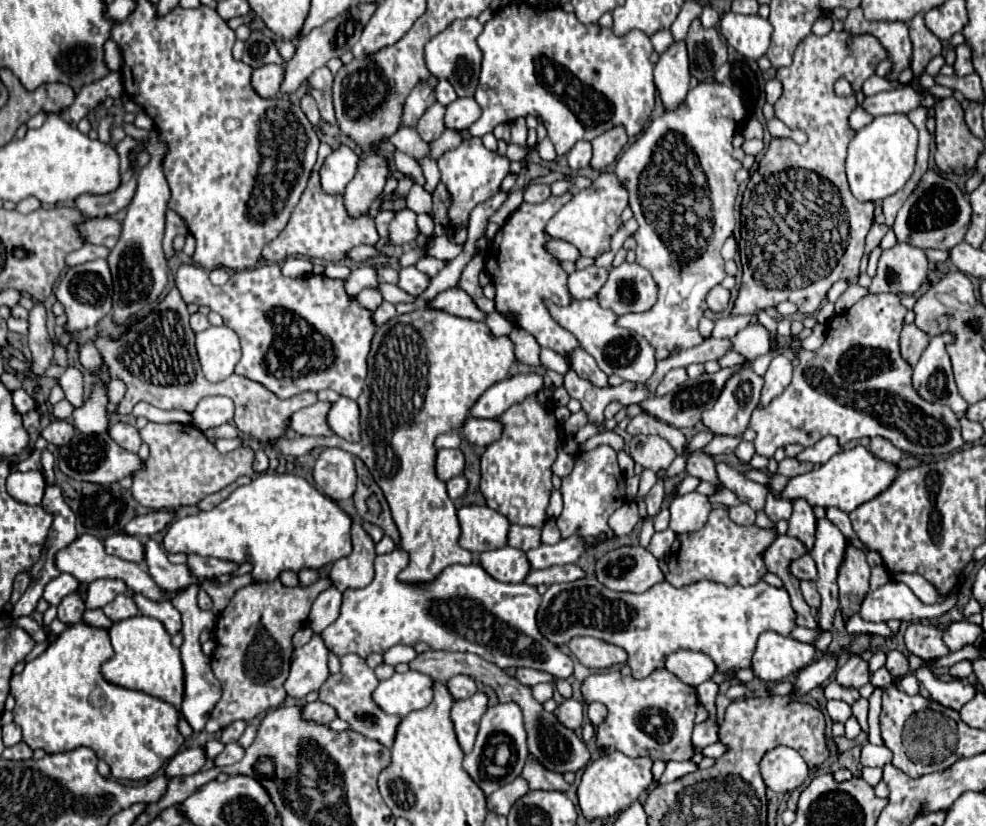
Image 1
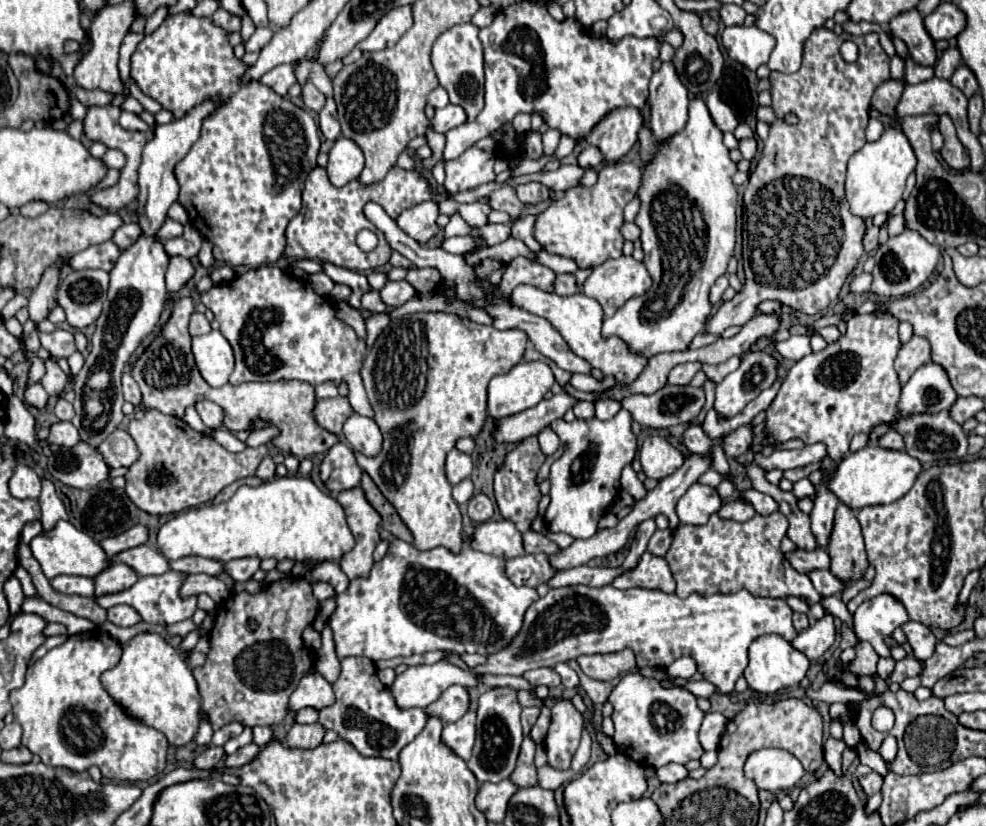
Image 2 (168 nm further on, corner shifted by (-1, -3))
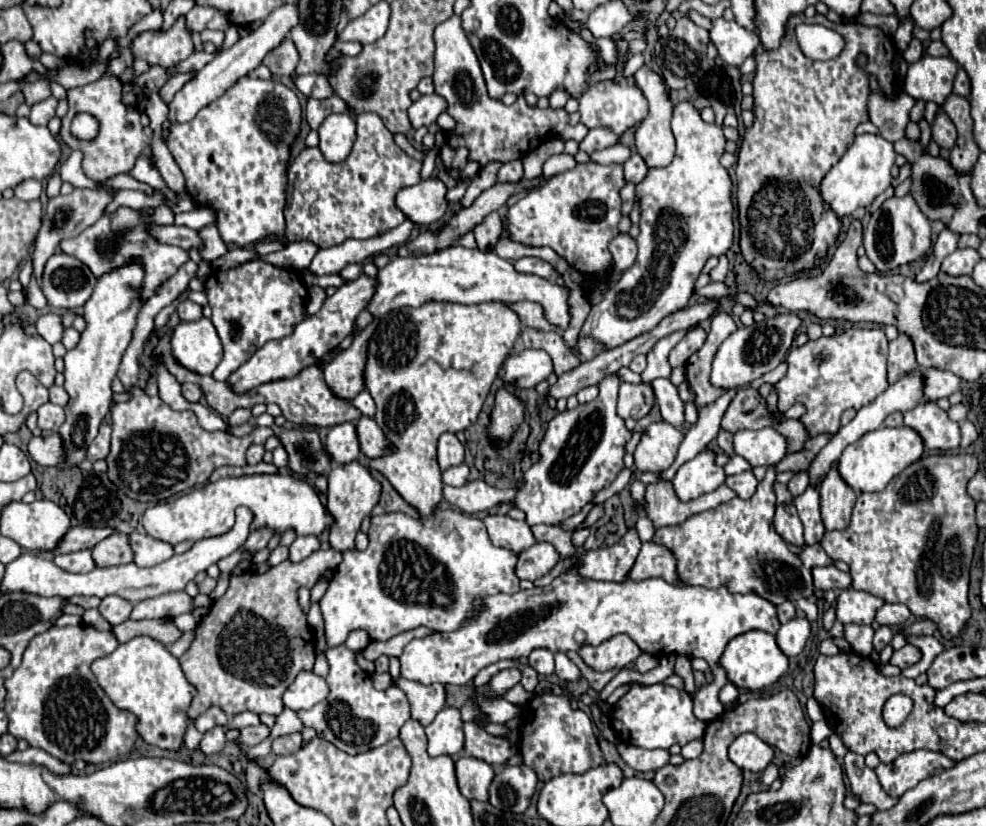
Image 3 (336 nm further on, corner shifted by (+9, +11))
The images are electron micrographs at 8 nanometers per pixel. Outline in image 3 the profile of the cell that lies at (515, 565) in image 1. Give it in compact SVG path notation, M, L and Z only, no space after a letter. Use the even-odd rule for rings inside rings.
M535 542L531 548L519 552L515 574L521 580L537 580L543 574L547 574L555 562L559 560L559 554L549 542Z

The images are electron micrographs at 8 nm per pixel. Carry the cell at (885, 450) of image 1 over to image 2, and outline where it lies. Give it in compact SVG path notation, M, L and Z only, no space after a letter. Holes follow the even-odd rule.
M895 430L887 432L885 436L881 436L879 446L889 448L889 450L903 450L903 448L905 448L905 444L903 444L903 436L901 436L899 432L895 432Z

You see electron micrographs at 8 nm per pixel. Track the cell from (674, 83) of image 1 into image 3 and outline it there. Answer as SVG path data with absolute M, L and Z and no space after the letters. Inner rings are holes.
M641 66L637 72L635 72L635 82L637 86L641 88L641 92L645 94L647 102L649 102L649 114L647 118L641 122L641 126L637 128L637 134L635 134L635 140L637 140L637 152L643 156L643 160L647 162L649 168L655 168L655 166L667 166L671 160L673 160L673 154L675 154L675 138L673 138L673 132L671 132L671 116L673 116L673 102L669 98L669 88L665 86L665 80L649 70L647 66Z

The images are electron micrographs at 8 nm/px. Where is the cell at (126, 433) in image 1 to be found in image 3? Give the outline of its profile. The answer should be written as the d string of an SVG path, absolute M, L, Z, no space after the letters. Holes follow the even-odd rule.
M101 424L99 426L99 434L97 438L91 442L91 446L87 448L87 460L91 462L97 462L97 460L105 460L107 454L109 454L109 442L111 442L111 424Z

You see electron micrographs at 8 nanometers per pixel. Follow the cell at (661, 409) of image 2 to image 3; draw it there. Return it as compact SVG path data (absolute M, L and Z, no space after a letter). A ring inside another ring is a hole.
M621 382L619 386L619 404L617 404L617 414L621 418L643 418L651 412L655 406L655 394L651 384L627 384Z

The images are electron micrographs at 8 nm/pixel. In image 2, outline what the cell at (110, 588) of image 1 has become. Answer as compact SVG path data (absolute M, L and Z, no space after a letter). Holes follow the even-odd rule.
M113 560L111 566L107 566L103 572L95 576L95 594L107 594L107 592L121 592L131 588L137 582L137 572L129 568L127 564Z

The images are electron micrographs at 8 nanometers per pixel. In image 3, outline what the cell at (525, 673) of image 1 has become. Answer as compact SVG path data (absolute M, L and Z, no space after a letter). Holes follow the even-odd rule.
M545 648L533 650L527 660L529 660L529 666L533 670L537 670L539 676L551 676L553 670L555 670L555 666L553 666L553 652L549 652Z

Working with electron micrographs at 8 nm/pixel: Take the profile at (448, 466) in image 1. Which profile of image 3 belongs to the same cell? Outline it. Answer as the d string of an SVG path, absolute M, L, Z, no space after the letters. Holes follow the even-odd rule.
M443 434L439 438L437 452L439 452L441 470L447 470L447 468L463 462L463 444L457 440L455 434Z

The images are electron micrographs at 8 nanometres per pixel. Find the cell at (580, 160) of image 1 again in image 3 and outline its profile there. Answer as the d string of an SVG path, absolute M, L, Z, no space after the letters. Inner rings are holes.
M593 128L593 130L589 130L589 134L579 144L579 150L591 154L593 150L601 150L601 148L613 146L617 142L619 142L619 136L613 134L611 130L607 130L607 128Z

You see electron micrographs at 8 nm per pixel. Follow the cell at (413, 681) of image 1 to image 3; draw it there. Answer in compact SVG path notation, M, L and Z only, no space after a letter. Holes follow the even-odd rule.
M575 572L561 574L553 580L553 584L543 586L543 588L531 588L531 590L519 590L517 594L497 594L489 596L477 602L481 610L471 618L465 620L461 630L457 632L435 632L429 638L423 640L411 640L403 654L399 656L401 662L401 678L405 680L415 680L421 684L467 684L477 676L479 670L485 666L505 660L505 658L523 658L535 648L547 648L551 652L567 652L575 650L575 632L583 630L585 632L585 642L587 644L601 644L615 634L627 634L643 652L663 656L663 654L679 654L687 658L703 658L707 660L713 682L707 688L701 688L693 702L695 702L695 716L703 722L715 720L717 716L723 714L723 706L717 698L721 686L727 682L727 674L719 664L719 658L727 646L727 642L743 632L749 630L765 630L775 634L781 626L777 618L777 606L771 602L765 602L759 594L733 594L729 592L727 586L721 586L717 590L701 588L701 586L675 586L669 584L661 578L647 578L641 582L635 580L623 580L623 582L597 582L589 578L581 578Z

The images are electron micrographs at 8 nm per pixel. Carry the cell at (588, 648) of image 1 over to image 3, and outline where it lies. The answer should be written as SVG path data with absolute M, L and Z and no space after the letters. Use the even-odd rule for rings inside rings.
M617 634L605 642L601 642L599 646L583 644L579 648L579 656L585 660L585 664L599 672L623 668L623 666L635 662L639 654L641 654L639 646L627 634Z

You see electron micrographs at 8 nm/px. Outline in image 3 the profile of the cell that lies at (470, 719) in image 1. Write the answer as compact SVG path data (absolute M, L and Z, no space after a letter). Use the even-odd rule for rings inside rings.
M443 708L435 720L425 728L429 740L429 754L431 756L455 756L461 754L465 748L463 738L463 720L457 708Z

